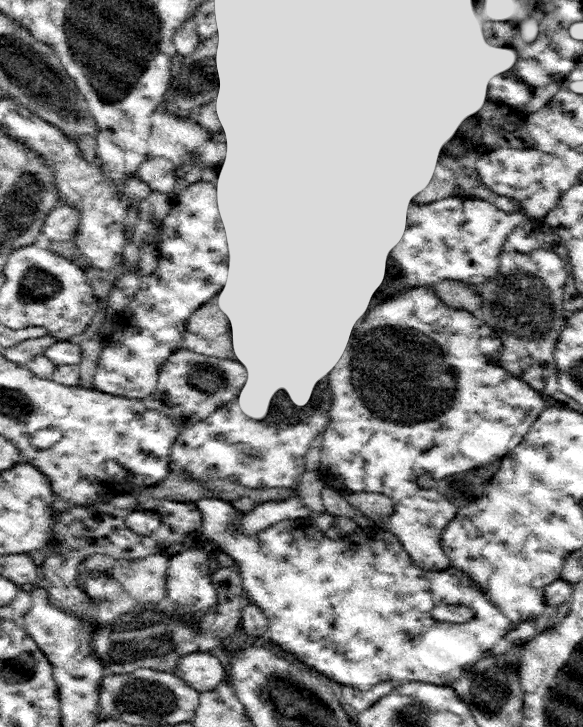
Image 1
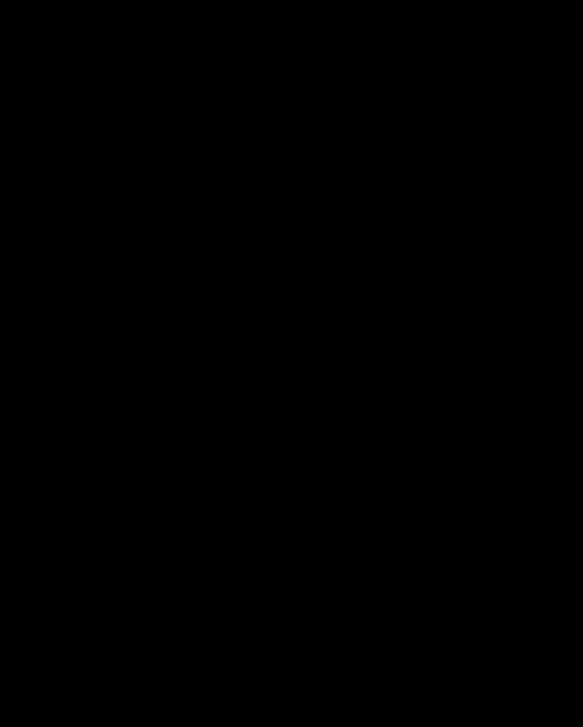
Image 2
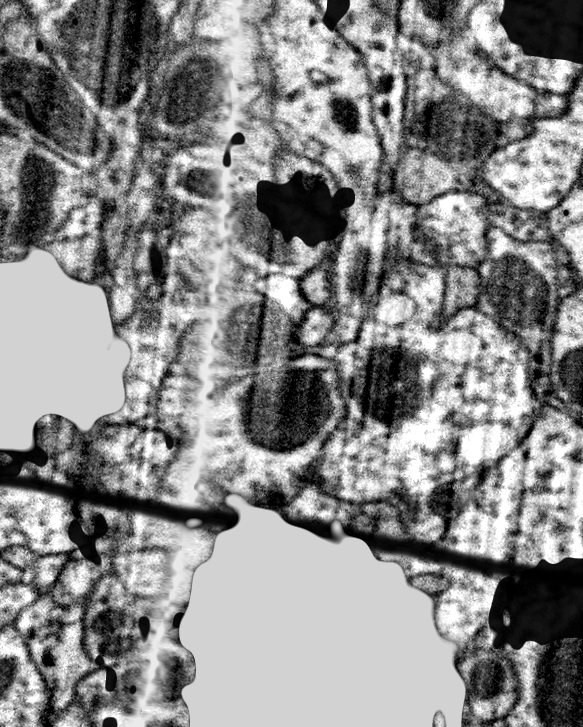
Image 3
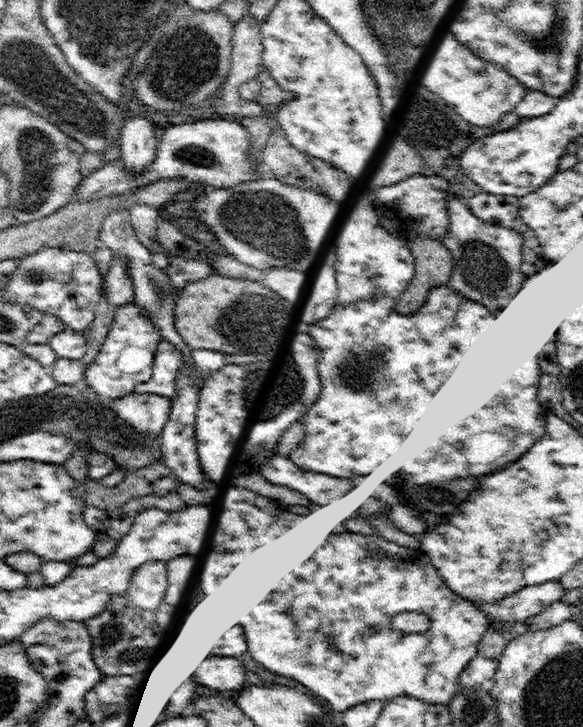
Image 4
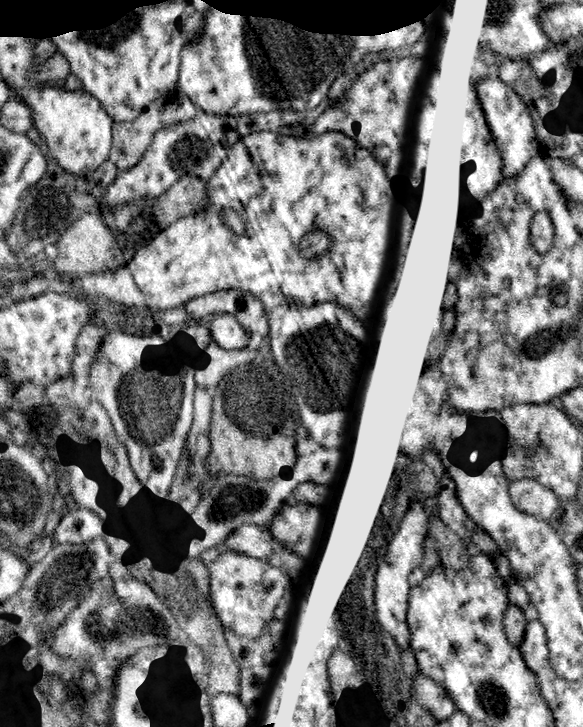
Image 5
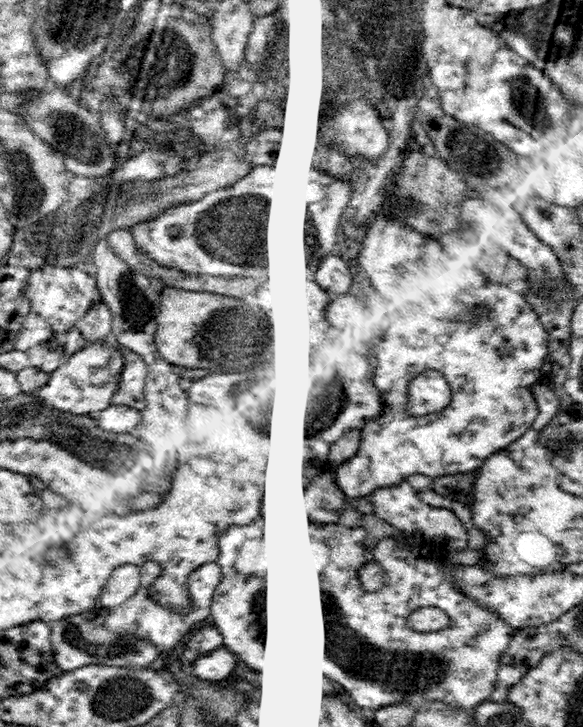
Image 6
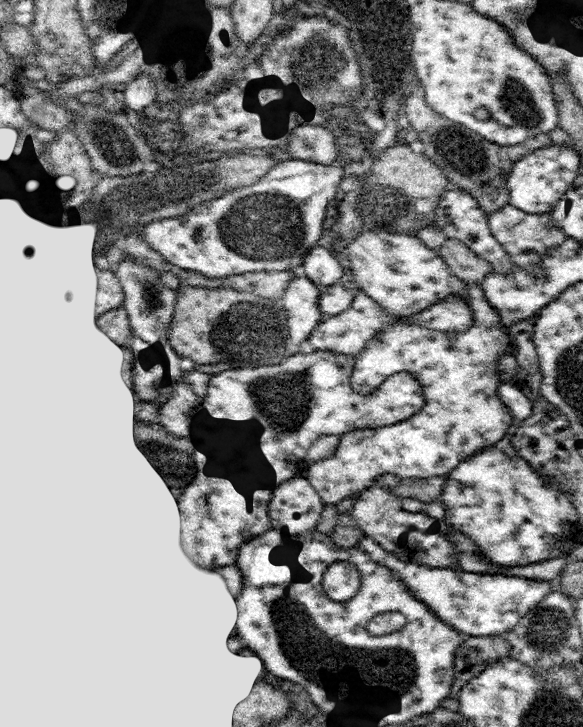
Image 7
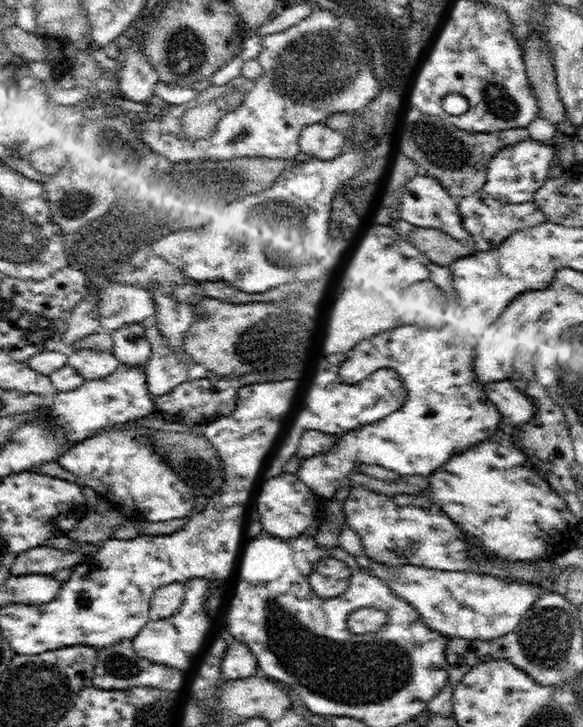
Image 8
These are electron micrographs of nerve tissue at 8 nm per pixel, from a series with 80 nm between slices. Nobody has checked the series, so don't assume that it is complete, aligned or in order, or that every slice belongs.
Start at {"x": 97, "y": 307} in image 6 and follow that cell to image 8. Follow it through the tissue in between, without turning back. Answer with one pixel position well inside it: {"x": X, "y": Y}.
{"x": 131, "y": 346}

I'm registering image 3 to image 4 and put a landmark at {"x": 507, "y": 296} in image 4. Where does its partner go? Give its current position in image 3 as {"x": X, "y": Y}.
{"x": 536, "y": 315}

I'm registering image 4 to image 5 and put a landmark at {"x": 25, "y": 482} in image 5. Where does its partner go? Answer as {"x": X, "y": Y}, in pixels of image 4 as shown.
{"x": 188, "y": 83}

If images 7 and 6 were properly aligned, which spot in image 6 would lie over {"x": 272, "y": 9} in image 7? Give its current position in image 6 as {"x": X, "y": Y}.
{"x": 253, "y": 13}

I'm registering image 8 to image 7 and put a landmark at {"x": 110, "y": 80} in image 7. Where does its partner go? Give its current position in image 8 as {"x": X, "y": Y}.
{"x": 107, "y": 78}

